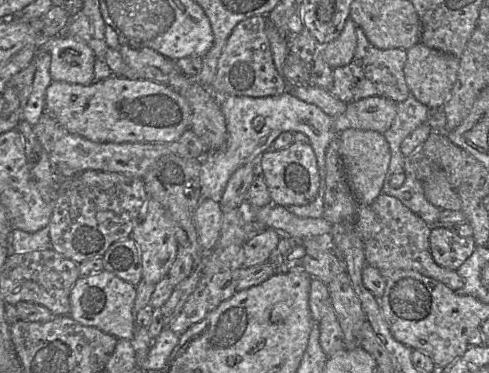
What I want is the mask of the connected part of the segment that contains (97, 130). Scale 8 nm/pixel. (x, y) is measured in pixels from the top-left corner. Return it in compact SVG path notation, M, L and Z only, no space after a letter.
M116 75L87 85L53 80L45 91L44 113L70 133L100 143L174 142L191 122L187 101L168 85Z

